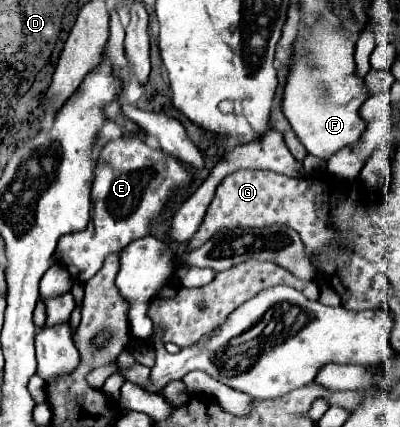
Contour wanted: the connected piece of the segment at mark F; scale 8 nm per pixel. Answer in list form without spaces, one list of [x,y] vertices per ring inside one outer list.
[[[317,18],[313,26],[303,26],[297,34],[293,44],[295,56],[283,86],[281,110],[311,156],[329,160],[341,148],[357,146],[367,130],[367,122],[359,110],[369,98],[369,90],[365,90],[365,82],[357,74],[353,52],[355,42],[329,18]]]

